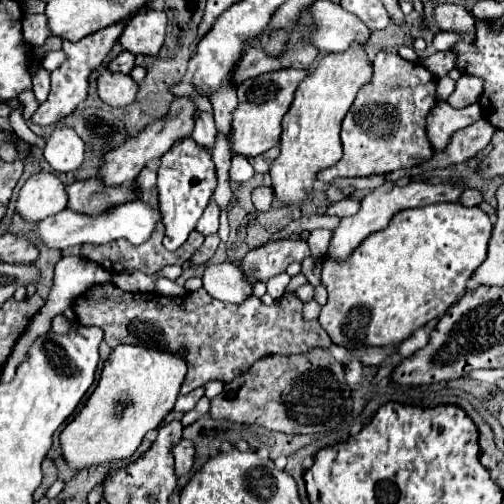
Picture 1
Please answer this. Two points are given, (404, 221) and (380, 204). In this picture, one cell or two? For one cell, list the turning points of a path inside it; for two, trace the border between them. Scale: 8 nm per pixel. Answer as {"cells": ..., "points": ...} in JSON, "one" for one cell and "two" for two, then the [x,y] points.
{"cells":"two","points":[[353,252],[371,234],[380,232],[389,226],[391,220],[403,210],[425,207],[429,204],[456,203]]}

